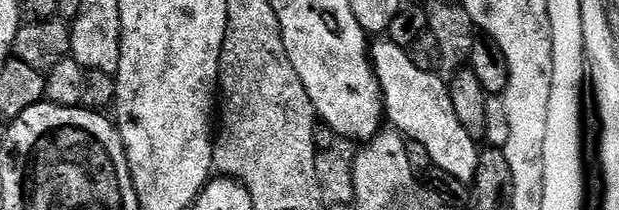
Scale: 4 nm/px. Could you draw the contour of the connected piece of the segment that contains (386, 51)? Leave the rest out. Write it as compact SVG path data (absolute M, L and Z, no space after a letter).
M380 40L371 45L370 59L372 67L376 69L376 80L380 84L380 93L384 96L384 111L387 119L392 120L391 127L403 134L409 141L417 140L424 147L424 152L445 172L456 180L461 180L464 186L471 185L476 179L478 162L480 161L481 149L476 148L477 141L472 139L459 122L458 114L454 112L454 105L451 101L449 85L436 77L435 71L427 72L422 70L412 60L407 51L404 52L392 40Z

